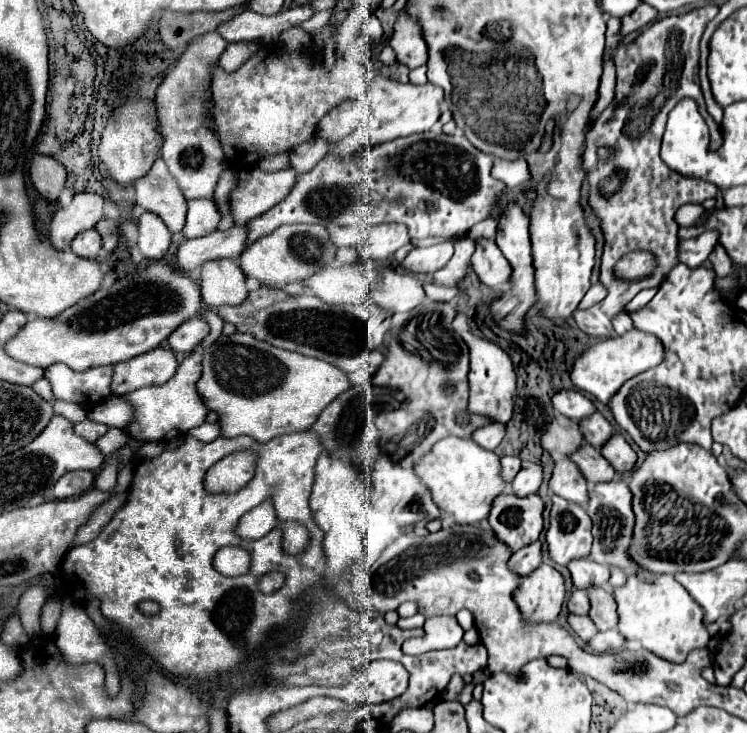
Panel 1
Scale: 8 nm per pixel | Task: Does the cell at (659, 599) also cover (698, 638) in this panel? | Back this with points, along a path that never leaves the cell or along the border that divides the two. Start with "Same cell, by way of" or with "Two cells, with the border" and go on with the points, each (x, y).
Same cell, by way of (669, 613), (700, 635)

